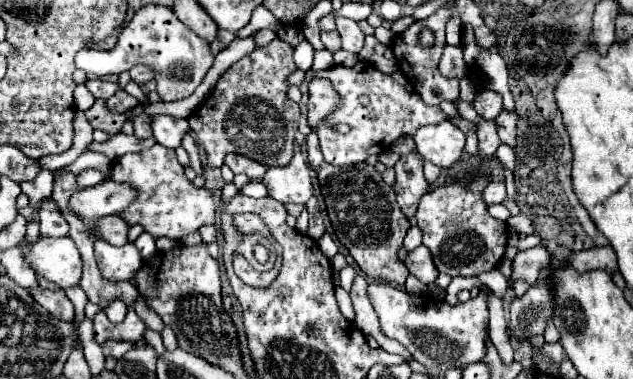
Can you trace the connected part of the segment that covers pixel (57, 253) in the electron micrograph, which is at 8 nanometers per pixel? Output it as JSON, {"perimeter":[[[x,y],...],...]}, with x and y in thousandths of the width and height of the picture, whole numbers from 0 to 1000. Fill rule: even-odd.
{"perimeter":[[[63,625],[54,646],[32,646],[47,704],[95,763],[120,757],[130,731],[130,678],[111,625]]]}

